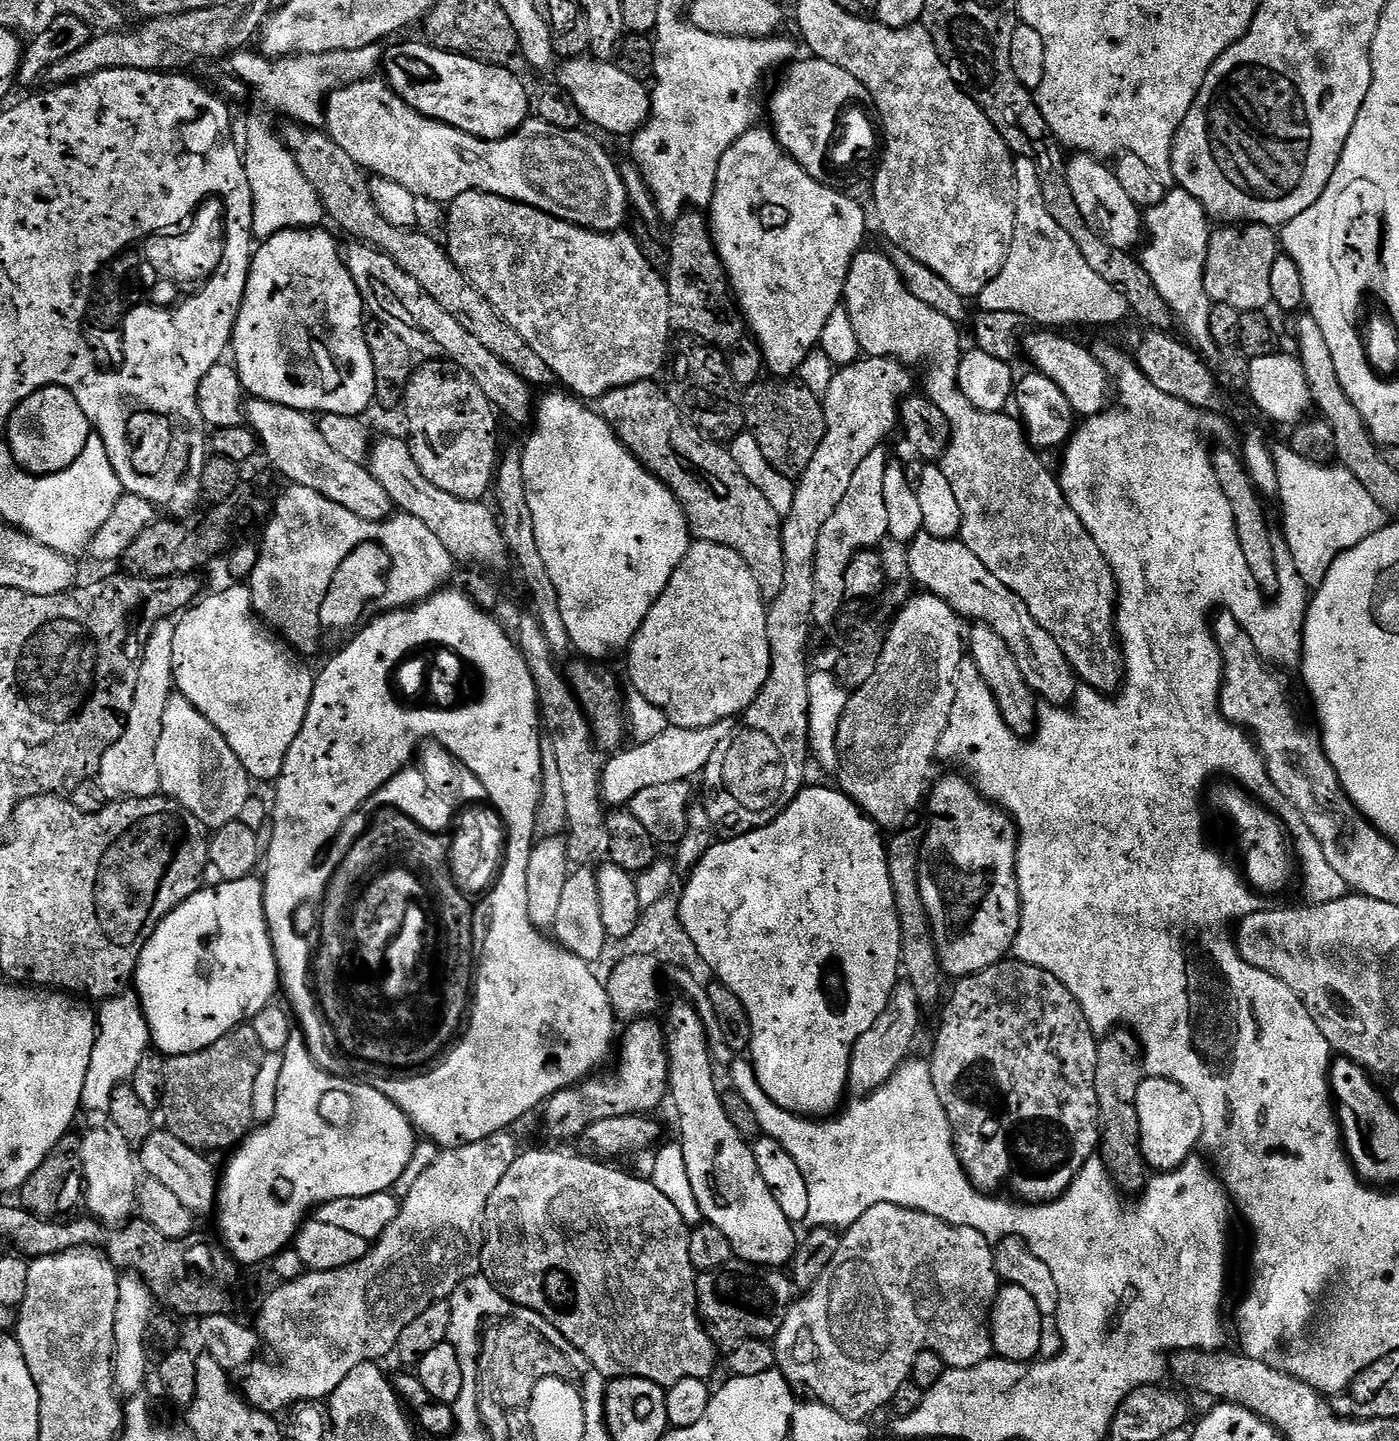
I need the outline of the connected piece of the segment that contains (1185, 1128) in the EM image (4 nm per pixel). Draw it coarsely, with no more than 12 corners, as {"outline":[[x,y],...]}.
{"outline":[[1178,1082],[1138,1086],[1149,1169],[1181,1168],[1204,1138],[1202,1110]]}

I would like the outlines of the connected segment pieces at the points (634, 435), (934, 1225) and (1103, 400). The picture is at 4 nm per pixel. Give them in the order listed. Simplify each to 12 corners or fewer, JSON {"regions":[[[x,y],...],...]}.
{"regions":[[[652,380],[598,401],[696,540],[784,591],[782,517]],[[893,1204],[783,1313],[776,1368],[861,1422],[914,1358],[993,1359],[993,1241]],[[1054,330],[1023,341],[1031,367],[1087,418],[1110,404],[1097,353]]]}

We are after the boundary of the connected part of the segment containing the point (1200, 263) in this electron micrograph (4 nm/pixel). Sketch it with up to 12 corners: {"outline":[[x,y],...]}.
{"outline":[[1176,186],[1143,213],[1138,260],[1187,343],[1204,354],[1214,231]]}

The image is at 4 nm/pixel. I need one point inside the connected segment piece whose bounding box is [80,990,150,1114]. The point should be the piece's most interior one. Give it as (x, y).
(122, 1040)

